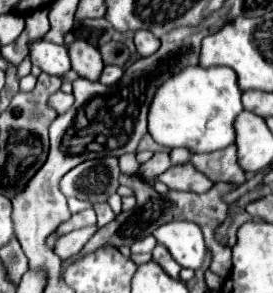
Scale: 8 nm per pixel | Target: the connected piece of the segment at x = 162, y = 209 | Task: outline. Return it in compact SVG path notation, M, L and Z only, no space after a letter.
M121 173L119 177L121 185L127 185L127 187L133 187L135 189L135 197L137 197L137 205L127 211L127 213L119 213L109 225L97 229L97 233L91 237L91 251L99 249L101 245L113 245L113 247L121 247L121 245L133 245L137 239L141 237L147 237L151 235L159 225L165 225L169 221L175 221L175 219L189 219L193 223L197 223L203 233L205 233L205 245L211 253L211 271L221 275L221 277L227 277L229 271L231 271L231 249L229 247L223 247L215 241L215 229L227 219L227 211L229 211L229 205L223 201L223 197L231 191L235 191L239 185L227 185L227 183L215 183L211 191L207 193L183 193L183 191L169 191L165 195L159 195L149 183L145 183L145 179L141 175L125 175Z

